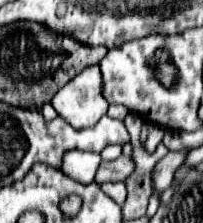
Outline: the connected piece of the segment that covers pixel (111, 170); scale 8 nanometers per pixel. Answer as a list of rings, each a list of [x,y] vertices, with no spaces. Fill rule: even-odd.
[[[120,156],[112,162],[106,162],[102,160],[98,172],[96,172],[96,182],[102,184],[102,182],[120,182],[124,178],[128,178],[128,174],[134,172],[134,162],[130,156]]]

